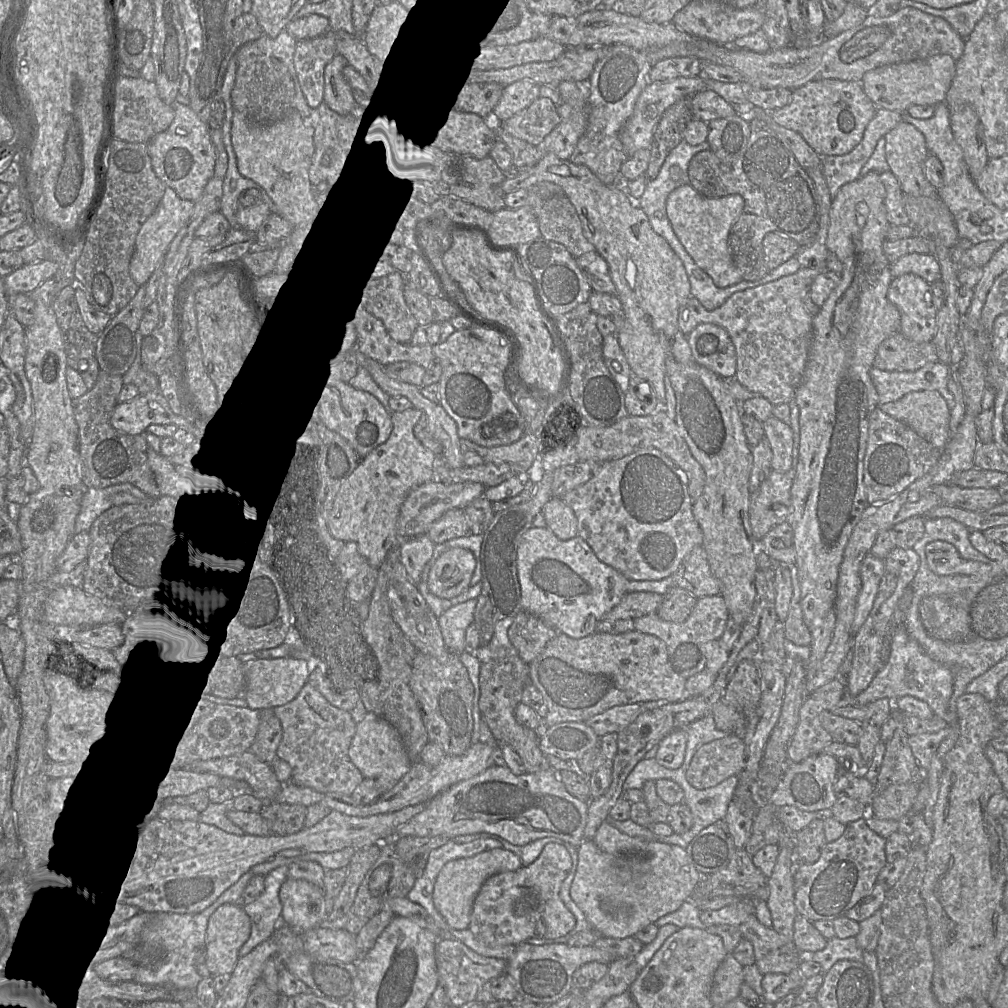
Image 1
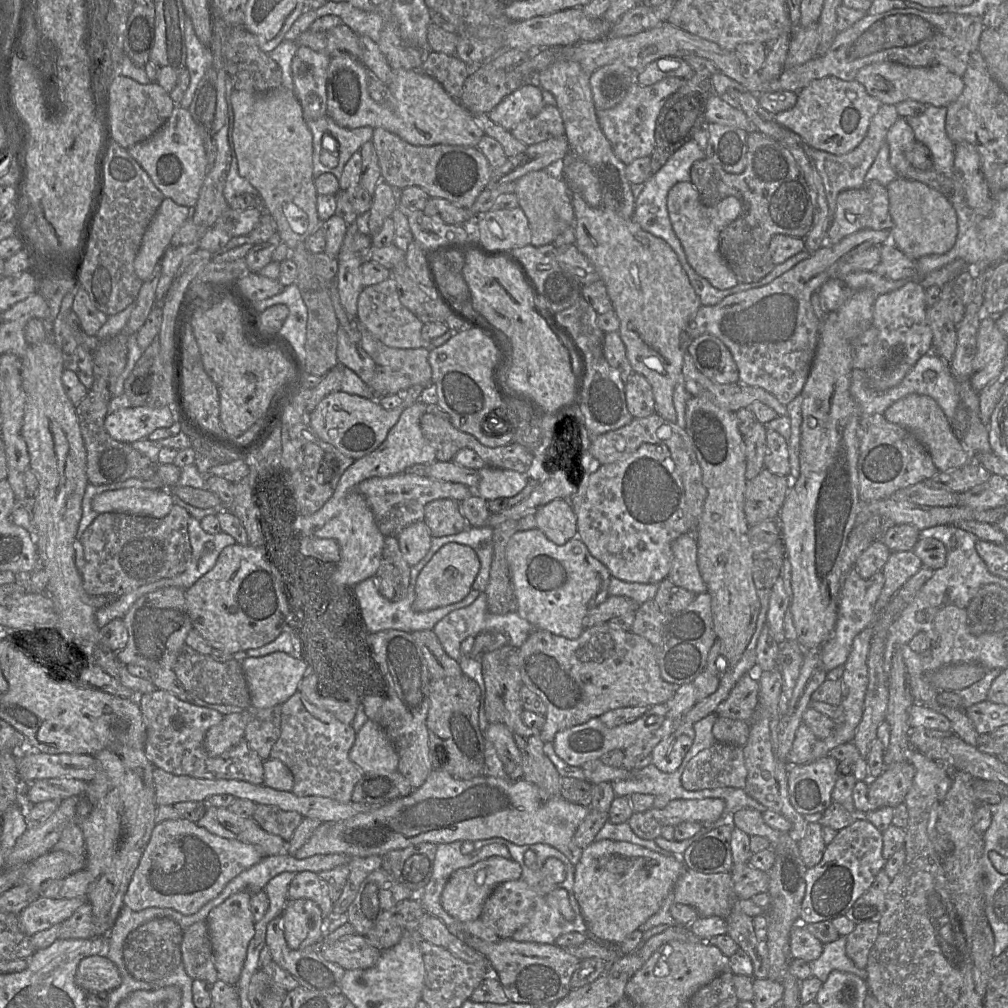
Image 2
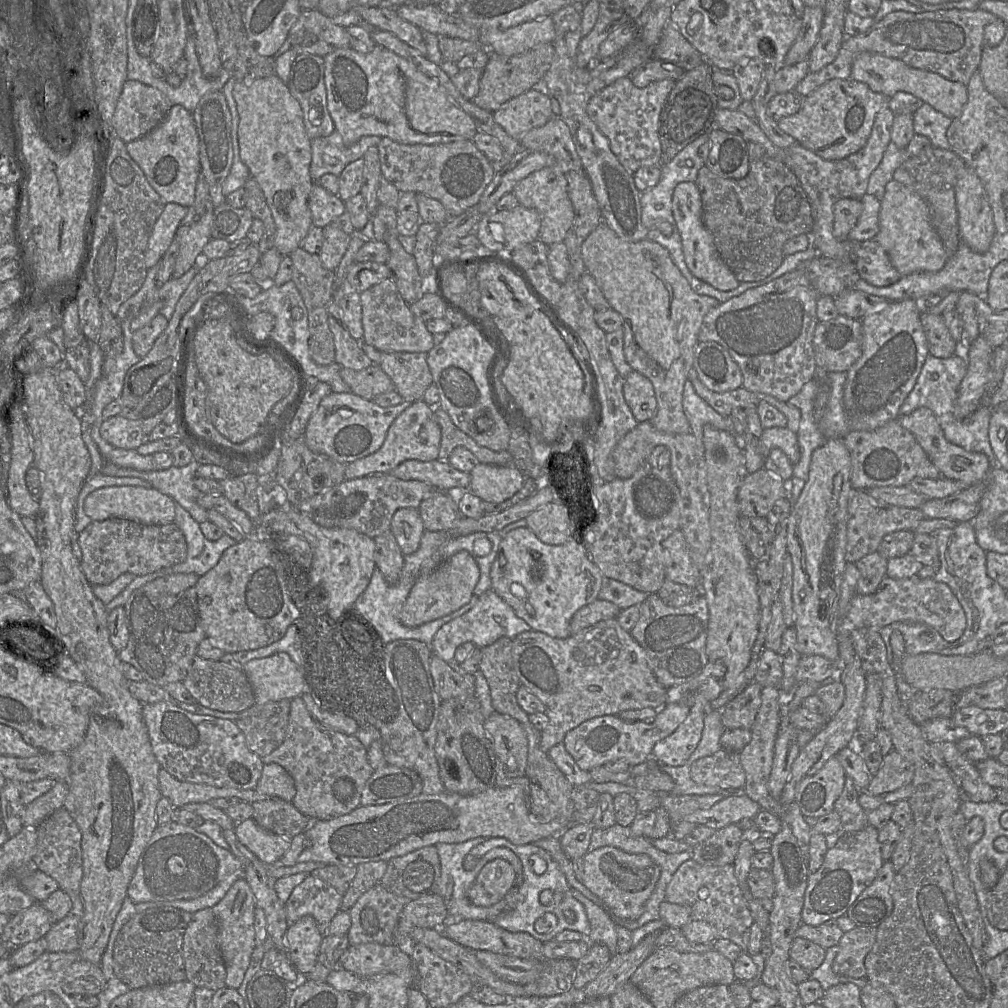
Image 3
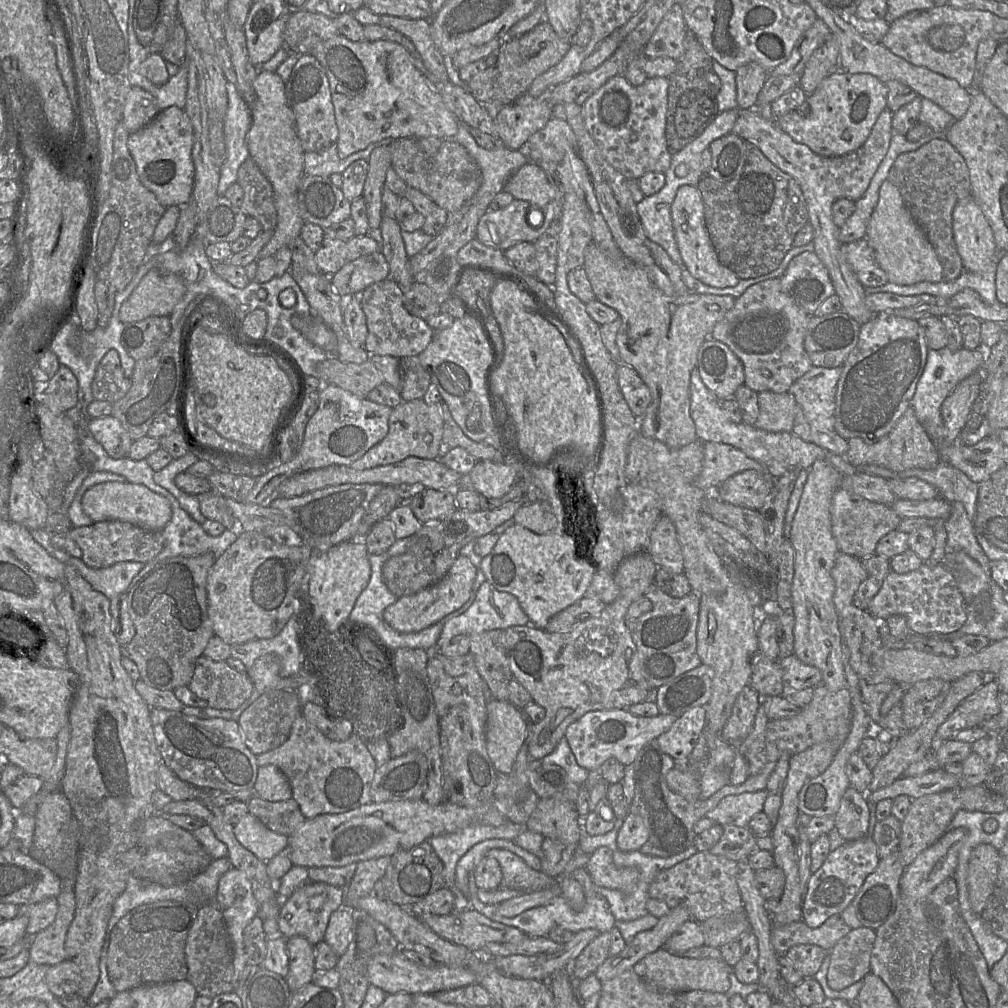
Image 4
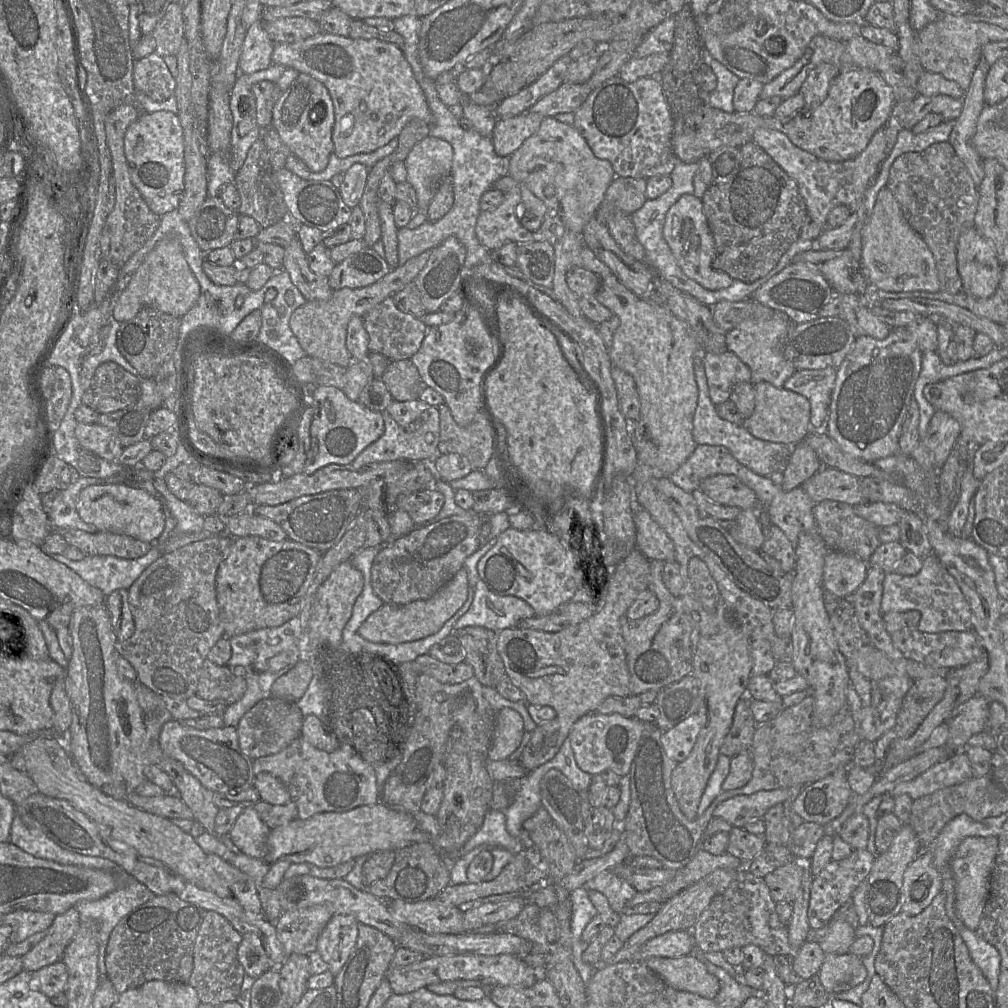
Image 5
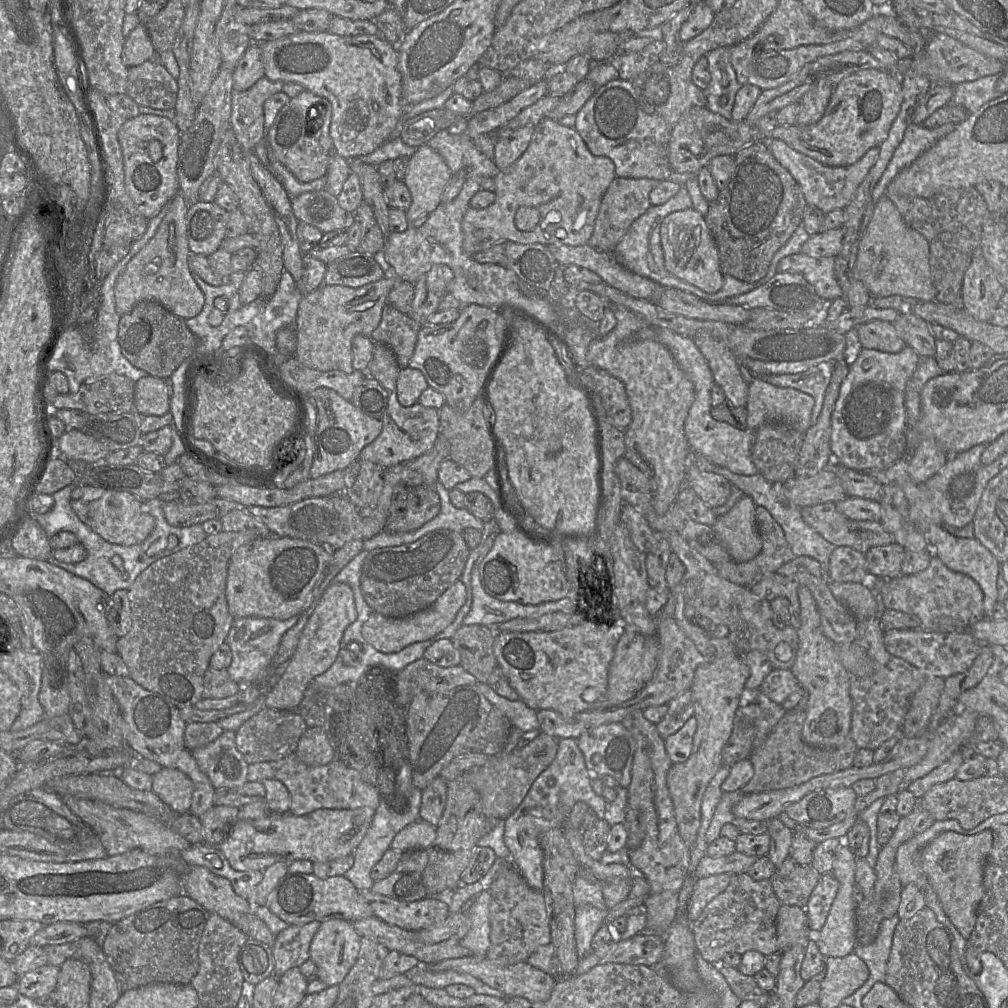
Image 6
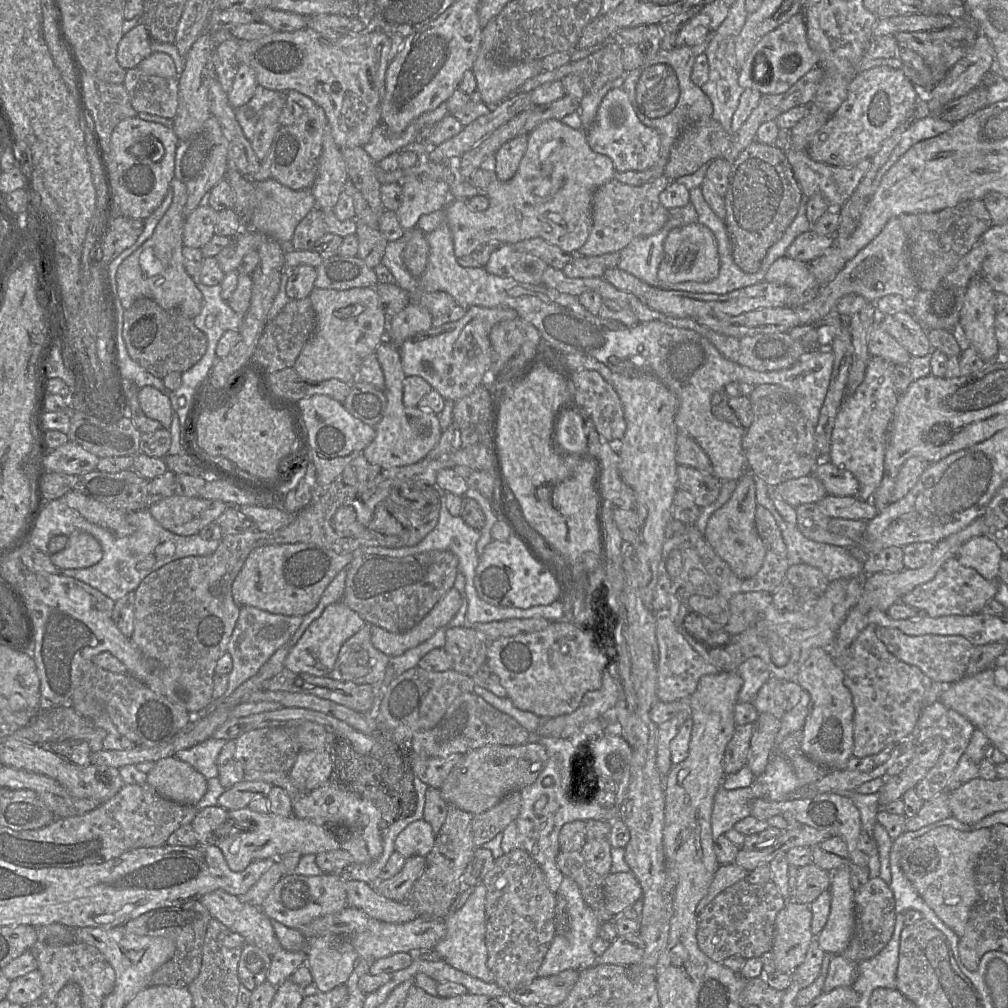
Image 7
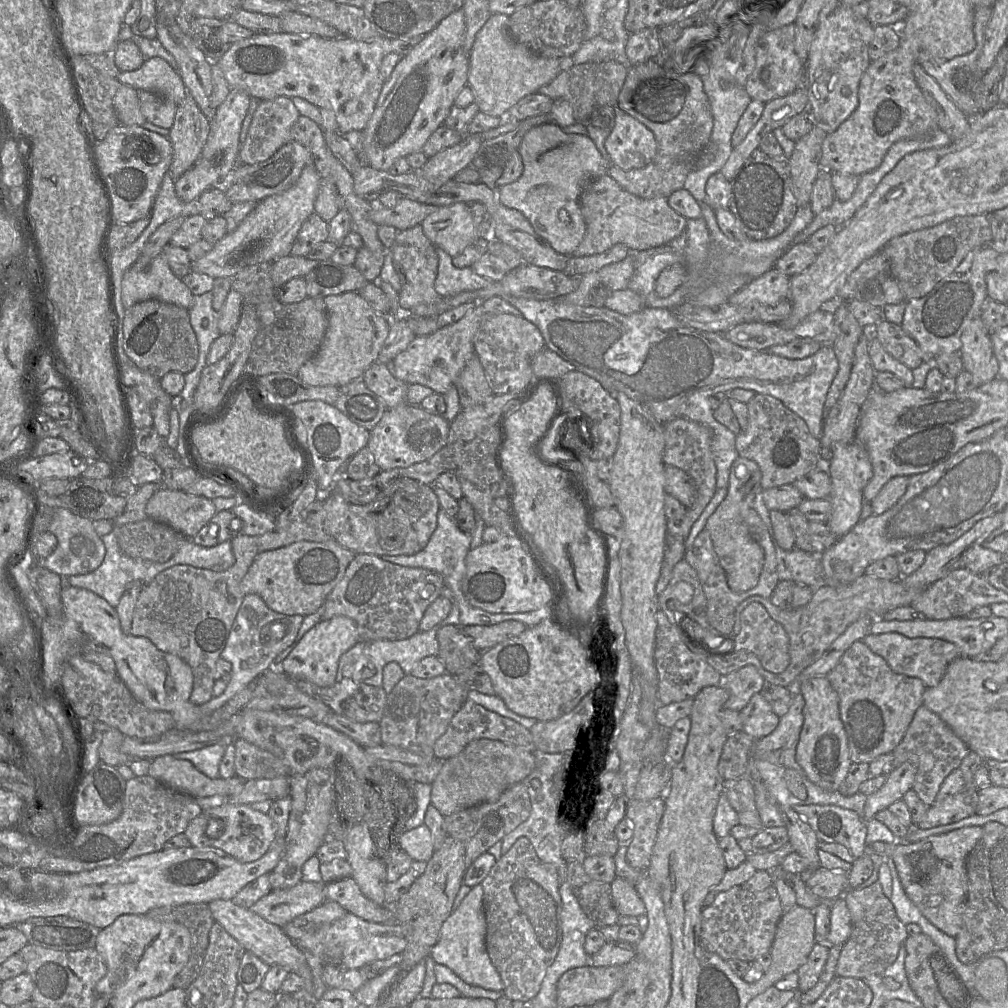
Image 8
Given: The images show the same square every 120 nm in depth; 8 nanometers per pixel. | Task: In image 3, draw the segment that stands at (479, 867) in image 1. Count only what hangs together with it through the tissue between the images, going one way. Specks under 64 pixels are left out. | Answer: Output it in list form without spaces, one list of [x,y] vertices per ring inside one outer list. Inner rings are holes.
[[[493,859],[483,865],[474,883],[467,891],[469,901],[478,907],[489,907],[515,887],[516,873],[504,859]]]

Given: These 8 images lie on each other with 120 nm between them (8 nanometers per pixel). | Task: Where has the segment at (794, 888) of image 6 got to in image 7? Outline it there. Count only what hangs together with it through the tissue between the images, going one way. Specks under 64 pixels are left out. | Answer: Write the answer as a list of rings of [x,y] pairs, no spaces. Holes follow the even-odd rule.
[[[813,863],[798,868],[796,888],[790,891],[788,900],[810,905],[823,891],[830,890],[832,872]]]

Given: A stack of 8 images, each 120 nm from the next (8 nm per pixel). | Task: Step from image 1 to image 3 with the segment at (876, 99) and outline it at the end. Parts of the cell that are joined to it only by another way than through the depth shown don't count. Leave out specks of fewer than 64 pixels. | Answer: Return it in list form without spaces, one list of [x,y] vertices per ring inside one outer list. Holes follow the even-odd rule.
[[[862,52],[856,56],[851,69],[851,78],[865,83],[872,91],[892,97],[897,92],[907,92],[935,110],[954,119],[958,117],[967,103],[968,94],[964,84],[948,80],[937,73],[916,69],[901,60],[873,52]]]

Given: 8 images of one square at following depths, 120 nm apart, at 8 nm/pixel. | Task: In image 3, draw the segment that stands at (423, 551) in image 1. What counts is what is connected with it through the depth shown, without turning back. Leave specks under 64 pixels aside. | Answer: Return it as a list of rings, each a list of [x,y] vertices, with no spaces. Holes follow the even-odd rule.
[[[401,508],[392,517],[390,531],[403,555],[410,555],[419,548],[425,528],[417,509]]]

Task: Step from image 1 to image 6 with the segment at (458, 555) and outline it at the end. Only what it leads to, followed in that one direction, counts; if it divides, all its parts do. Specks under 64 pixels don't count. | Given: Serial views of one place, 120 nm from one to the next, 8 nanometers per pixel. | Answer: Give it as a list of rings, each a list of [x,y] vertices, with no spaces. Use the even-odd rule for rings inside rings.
[[[459,579],[427,608],[403,618],[390,618],[372,612],[361,628],[363,638],[382,653],[397,653],[416,642],[429,640],[445,630],[456,618],[467,599],[466,587]]]

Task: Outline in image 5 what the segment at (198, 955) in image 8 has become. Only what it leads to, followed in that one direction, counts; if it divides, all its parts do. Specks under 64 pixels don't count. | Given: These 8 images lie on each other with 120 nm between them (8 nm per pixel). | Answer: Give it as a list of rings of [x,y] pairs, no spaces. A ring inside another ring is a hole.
[[[169,893],[155,895],[123,917],[110,934],[105,955],[107,977],[117,993],[121,994],[129,989],[140,987],[151,980],[188,983],[194,965],[194,943],[205,913],[206,910],[203,908]]]

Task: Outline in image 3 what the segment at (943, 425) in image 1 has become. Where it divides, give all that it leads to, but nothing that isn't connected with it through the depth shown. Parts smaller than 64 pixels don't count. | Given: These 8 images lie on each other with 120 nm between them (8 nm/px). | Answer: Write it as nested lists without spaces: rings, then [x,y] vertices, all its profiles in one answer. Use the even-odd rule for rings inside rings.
[[[920,407],[909,414],[900,415],[897,420],[916,438],[931,462],[936,466],[941,476],[959,480],[966,485],[985,481],[986,475],[991,469],[988,457],[981,452],[970,452],[963,447],[949,442],[937,421],[934,413],[927,407]]]

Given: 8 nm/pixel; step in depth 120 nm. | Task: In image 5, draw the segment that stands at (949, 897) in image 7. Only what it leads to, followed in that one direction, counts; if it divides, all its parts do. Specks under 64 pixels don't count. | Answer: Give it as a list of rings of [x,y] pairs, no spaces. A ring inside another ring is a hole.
[[[995,836],[967,837],[957,847],[950,862],[955,881],[955,909],[963,924],[976,931],[989,897],[989,881],[998,850]]]

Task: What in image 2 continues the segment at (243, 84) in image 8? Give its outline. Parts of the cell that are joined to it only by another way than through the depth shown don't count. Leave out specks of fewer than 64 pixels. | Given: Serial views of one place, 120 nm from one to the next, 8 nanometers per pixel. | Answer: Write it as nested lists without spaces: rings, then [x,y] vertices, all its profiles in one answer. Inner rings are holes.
[[[348,56],[332,57],[327,70],[327,115],[339,126],[354,129],[364,126],[383,128],[409,144],[417,146],[454,145],[476,147],[485,135],[473,115],[459,101],[451,98],[442,85],[420,70],[394,70],[388,84],[389,99],[384,103],[375,102],[368,91],[370,73],[359,61]]]

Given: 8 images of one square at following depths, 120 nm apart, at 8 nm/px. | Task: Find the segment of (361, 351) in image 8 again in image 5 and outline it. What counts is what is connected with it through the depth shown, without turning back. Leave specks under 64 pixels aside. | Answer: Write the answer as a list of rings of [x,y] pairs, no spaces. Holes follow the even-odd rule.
[[[427,250],[409,259],[404,265],[390,269],[382,279],[363,288],[342,288],[334,290],[331,297],[325,301],[306,301],[297,308],[289,320],[290,328],[306,352],[307,356],[342,367],[349,366],[353,359],[346,348],[347,325],[353,316],[363,317],[388,297],[393,297],[408,283],[415,280],[426,265],[432,254]]]

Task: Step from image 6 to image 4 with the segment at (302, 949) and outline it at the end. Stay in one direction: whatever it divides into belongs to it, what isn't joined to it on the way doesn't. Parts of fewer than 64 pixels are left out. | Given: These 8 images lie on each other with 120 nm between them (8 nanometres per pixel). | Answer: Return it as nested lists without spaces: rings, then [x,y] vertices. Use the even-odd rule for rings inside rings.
[[[307,881],[298,887],[287,899],[282,899],[282,905],[278,915],[278,930],[284,939],[301,936],[310,944],[316,944],[323,940],[329,917],[332,912],[344,905],[344,891],[323,882]]]

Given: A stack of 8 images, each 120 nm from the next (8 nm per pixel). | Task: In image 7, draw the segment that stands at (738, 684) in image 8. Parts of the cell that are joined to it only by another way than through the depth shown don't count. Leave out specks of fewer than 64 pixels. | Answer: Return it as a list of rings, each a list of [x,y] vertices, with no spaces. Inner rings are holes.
[[[758,657],[747,659],[738,667],[737,672],[743,679],[737,700],[743,703],[752,702],[760,688],[771,677],[766,664]]]

